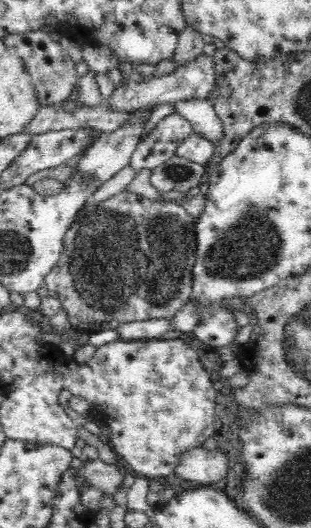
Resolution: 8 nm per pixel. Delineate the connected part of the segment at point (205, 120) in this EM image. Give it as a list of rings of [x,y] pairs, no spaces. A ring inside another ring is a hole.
[[[182,99],[174,102],[174,112],[191,123],[193,131],[213,140],[220,140],[222,128],[209,99]]]

